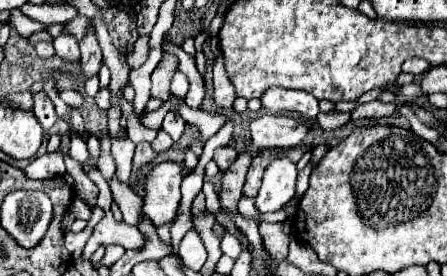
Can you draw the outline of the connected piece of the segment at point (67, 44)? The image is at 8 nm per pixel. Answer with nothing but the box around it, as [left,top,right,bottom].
[54,33,80,63]

